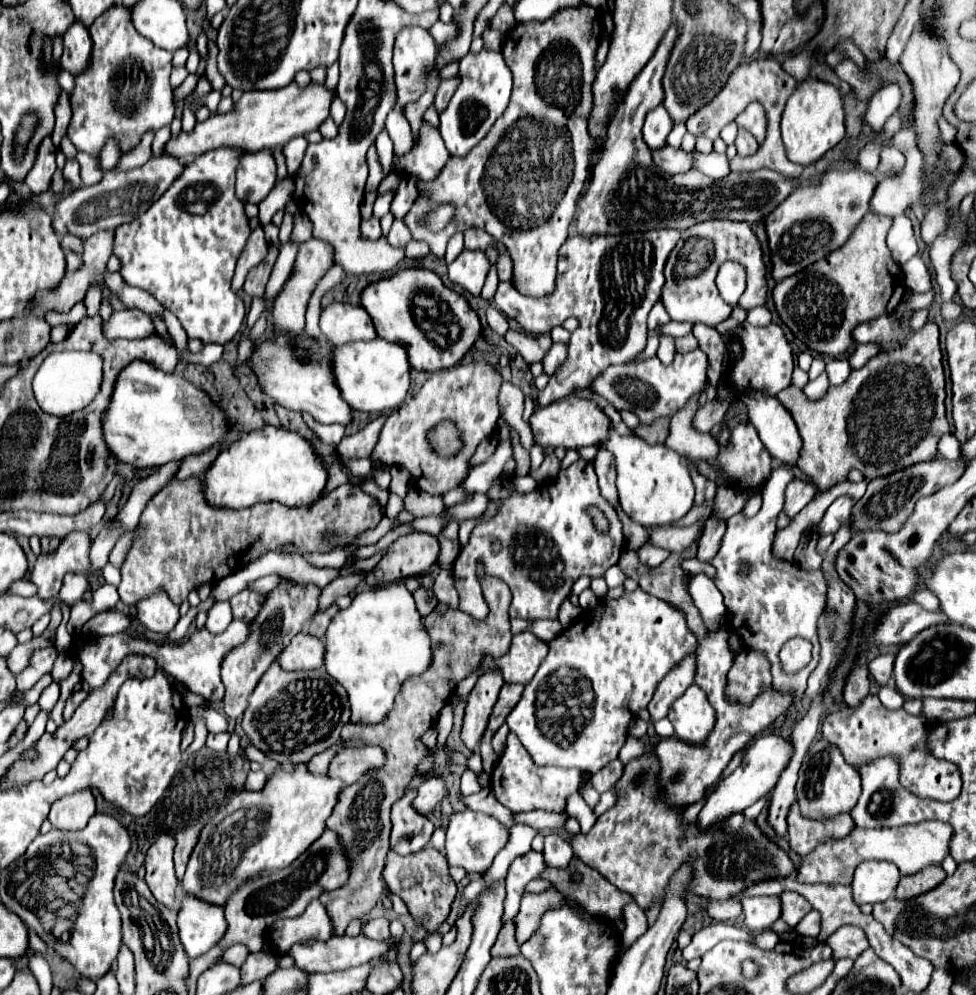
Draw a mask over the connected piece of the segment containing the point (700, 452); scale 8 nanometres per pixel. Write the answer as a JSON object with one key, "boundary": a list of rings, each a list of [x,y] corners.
{"boundary":[[[692,398],[682,410],[678,410],[670,422],[670,434],[666,438],[666,446],[676,450],[680,456],[690,456],[700,462],[716,462],[720,452],[718,442],[708,434],[698,434],[692,428],[692,416],[698,410],[698,398]]]}

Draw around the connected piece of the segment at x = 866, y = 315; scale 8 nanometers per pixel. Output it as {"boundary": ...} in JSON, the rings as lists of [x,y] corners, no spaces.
{"boundary":[[[868,212],[844,246],[826,254],[808,270],[776,284],[772,300],[782,322],[810,350],[828,356],[844,354],[852,346],[852,330],[858,324],[894,312],[900,304],[906,288],[904,274],[886,246],[890,226],[892,218]]]}

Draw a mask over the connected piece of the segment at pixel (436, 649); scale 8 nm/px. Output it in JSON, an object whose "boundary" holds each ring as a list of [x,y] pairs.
{"boundary":[[[482,564],[478,565],[476,573],[483,596],[489,603],[490,616],[486,620],[474,620],[464,612],[448,610],[448,606],[438,604],[428,616],[424,616],[424,628],[430,636],[430,648],[432,648],[430,668],[420,676],[410,676],[402,684],[394,700],[394,708],[386,714],[382,722],[368,726],[348,724],[346,732],[342,732],[342,738],[348,740],[346,746],[366,746],[366,744],[384,746],[388,762],[384,764],[382,770],[372,770],[372,774],[366,774],[360,782],[346,786],[340,794],[340,802],[336,804],[332,816],[326,822],[328,828],[338,834],[344,854],[350,862],[348,882],[320,896],[320,902],[326,906],[336,926],[336,934],[340,936],[344,934],[346,926],[352,920],[366,920],[368,912],[374,908],[374,904],[380,900],[382,892],[386,890],[382,882],[382,868],[386,864],[386,854],[390,850],[388,842],[388,834],[392,828],[390,806],[404,794],[406,786],[416,776],[418,764],[426,756],[426,748],[422,746],[420,736],[434,724],[440,708],[448,702],[448,696],[456,688],[456,682],[466,674],[470,674],[472,670],[476,670],[484,654],[500,656],[510,646],[512,640],[510,620],[508,620],[510,590],[500,578],[486,575]]]}

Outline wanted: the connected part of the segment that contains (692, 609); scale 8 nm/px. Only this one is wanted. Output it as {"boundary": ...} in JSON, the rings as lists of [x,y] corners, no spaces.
{"boundary":[[[688,546],[684,552],[672,552],[672,554],[668,556],[668,560],[664,560],[664,562],[662,562],[660,566],[656,566],[656,568],[646,568],[646,566],[640,566],[638,556],[636,556],[630,548],[626,548],[626,550],[620,554],[618,566],[620,566],[620,570],[622,570],[628,578],[638,580],[638,584],[640,584],[640,588],[642,588],[644,592],[648,592],[648,594],[652,594],[652,596],[656,596],[656,598],[660,598],[660,600],[666,600],[666,602],[672,604],[674,608],[682,610],[684,616],[686,616],[686,622],[688,622],[690,632],[692,632],[698,640],[702,640],[702,638],[706,636],[708,628],[706,628],[706,624],[704,624],[704,620],[702,620],[700,610],[694,606],[694,602],[692,602],[692,598],[690,598],[690,594],[688,594],[688,572],[682,570],[682,562],[684,562],[686,558],[694,558],[694,548],[692,548],[692,546]]]}

